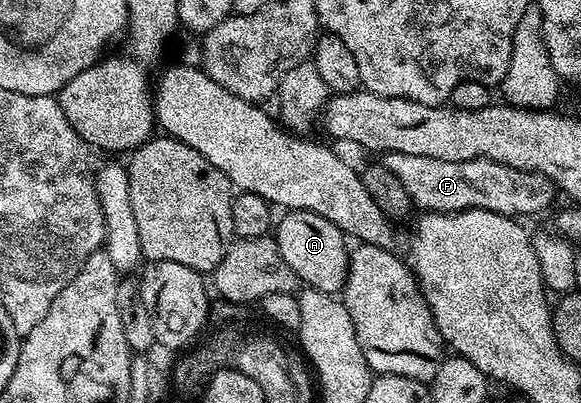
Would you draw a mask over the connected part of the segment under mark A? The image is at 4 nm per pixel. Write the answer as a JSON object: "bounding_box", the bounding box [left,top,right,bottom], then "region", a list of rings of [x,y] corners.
{"bounding_box":[273,209,351,295],"region":[[[293,209],[284,212],[282,215],[284,217],[280,221],[278,218],[277,224],[274,226],[273,236],[281,255],[285,258],[285,263],[289,263],[289,267],[293,267],[293,271],[306,288],[336,295],[342,294],[343,285],[347,281],[349,259],[351,258],[347,234],[340,231],[333,223],[329,223],[329,219],[325,219],[308,209]]]}

